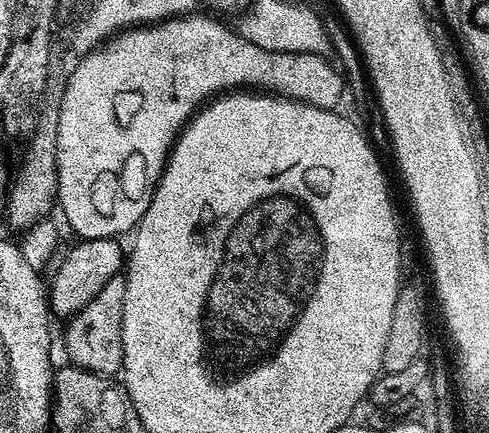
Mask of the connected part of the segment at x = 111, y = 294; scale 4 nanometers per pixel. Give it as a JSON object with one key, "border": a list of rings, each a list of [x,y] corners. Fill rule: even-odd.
{"border":[[[120,276],[109,280],[101,292],[81,312],[66,323],[67,326],[67,354],[74,365],[90,373],[115,376],[123,369],[123,313],[125,312],[126,277]]]}

